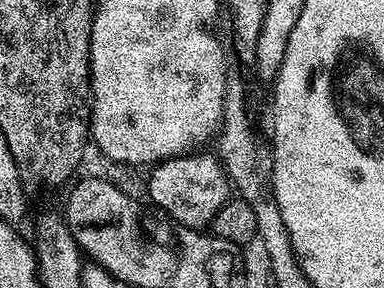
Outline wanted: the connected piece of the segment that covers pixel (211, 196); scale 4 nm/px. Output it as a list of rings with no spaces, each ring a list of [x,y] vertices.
[[[193,152],[179,158],[165,158],[151,167],[148,178],[148,198],[157,211],[163,212],[180,226],[203,231],[211,227],[220,209],[233,197],[228,171],[215,153]]]

